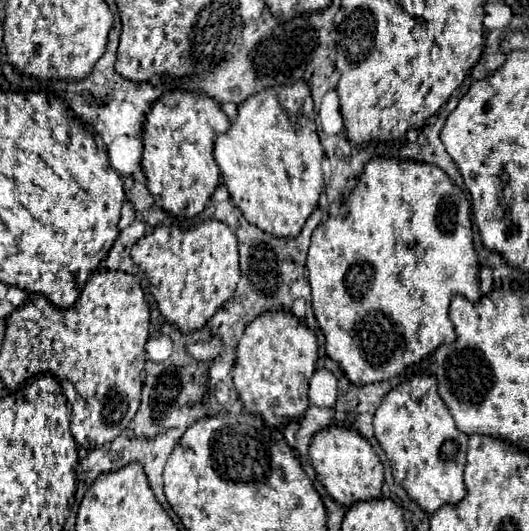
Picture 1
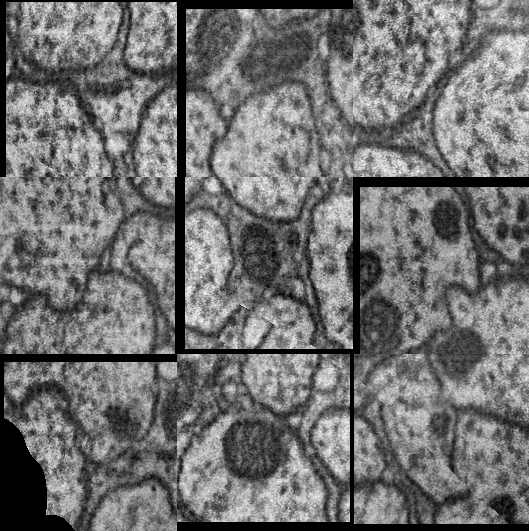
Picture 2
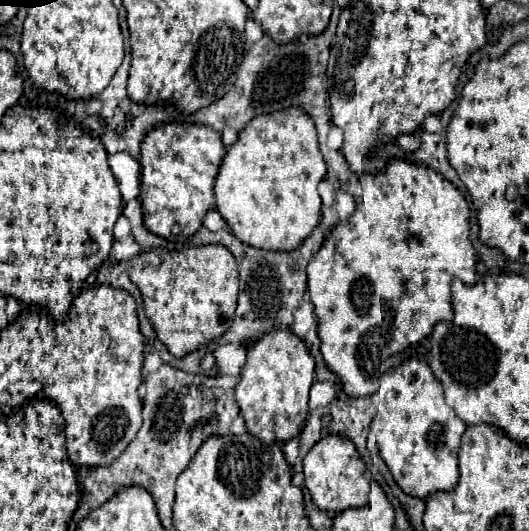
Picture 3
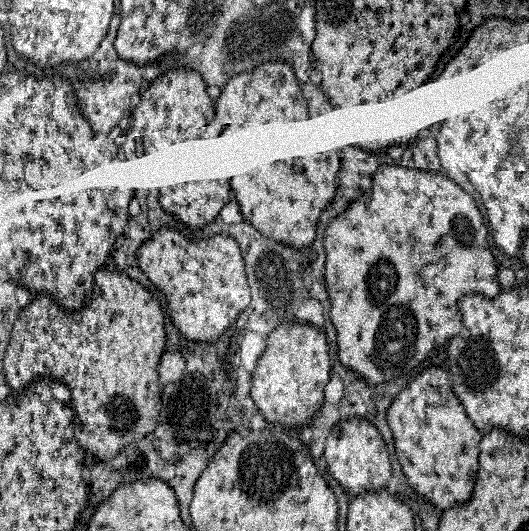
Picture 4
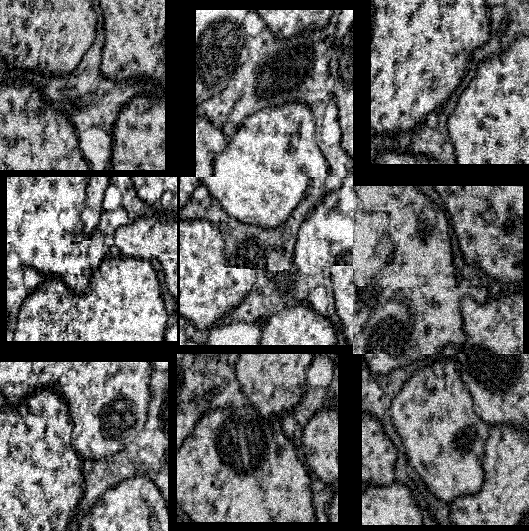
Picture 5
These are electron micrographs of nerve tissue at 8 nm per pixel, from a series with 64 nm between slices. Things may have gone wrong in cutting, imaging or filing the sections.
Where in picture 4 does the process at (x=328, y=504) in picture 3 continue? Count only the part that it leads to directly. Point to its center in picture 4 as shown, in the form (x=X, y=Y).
(x=356, y=456)

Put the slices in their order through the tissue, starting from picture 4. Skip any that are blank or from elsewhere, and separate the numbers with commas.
4, 2, 1, 5, 3

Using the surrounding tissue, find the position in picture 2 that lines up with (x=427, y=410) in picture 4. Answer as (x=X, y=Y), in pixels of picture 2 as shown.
(x=404, y=383)

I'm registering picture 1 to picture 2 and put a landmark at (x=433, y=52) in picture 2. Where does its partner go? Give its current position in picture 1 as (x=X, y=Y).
(x=445, y=67)

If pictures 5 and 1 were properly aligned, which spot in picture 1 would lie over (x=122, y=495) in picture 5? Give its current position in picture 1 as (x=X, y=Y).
(x=114, y=486)

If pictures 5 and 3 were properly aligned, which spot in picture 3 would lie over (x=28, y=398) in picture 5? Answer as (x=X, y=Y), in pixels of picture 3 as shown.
(x=22, y=404)

